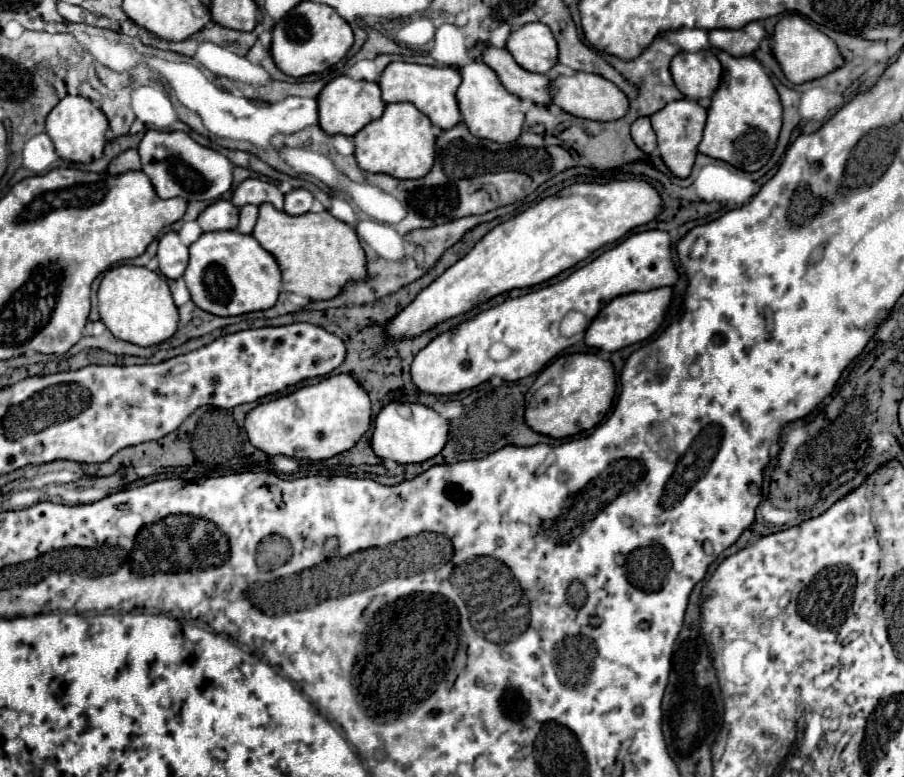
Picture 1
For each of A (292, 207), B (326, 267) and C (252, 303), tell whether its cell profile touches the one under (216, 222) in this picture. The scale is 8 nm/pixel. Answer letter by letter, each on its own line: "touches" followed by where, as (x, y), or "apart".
A: apart
B: apart
C: touches (219, 230)

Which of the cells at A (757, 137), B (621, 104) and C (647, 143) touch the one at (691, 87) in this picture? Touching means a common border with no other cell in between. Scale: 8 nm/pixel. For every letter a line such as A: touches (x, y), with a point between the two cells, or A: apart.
A: touches (721, 73)
B: apart
C: apart

